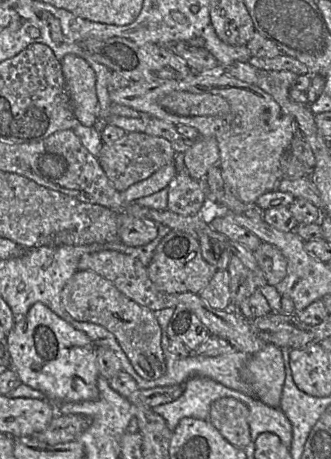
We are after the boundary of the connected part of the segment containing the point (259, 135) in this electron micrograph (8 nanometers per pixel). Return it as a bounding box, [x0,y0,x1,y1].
[110,69,294,204]

